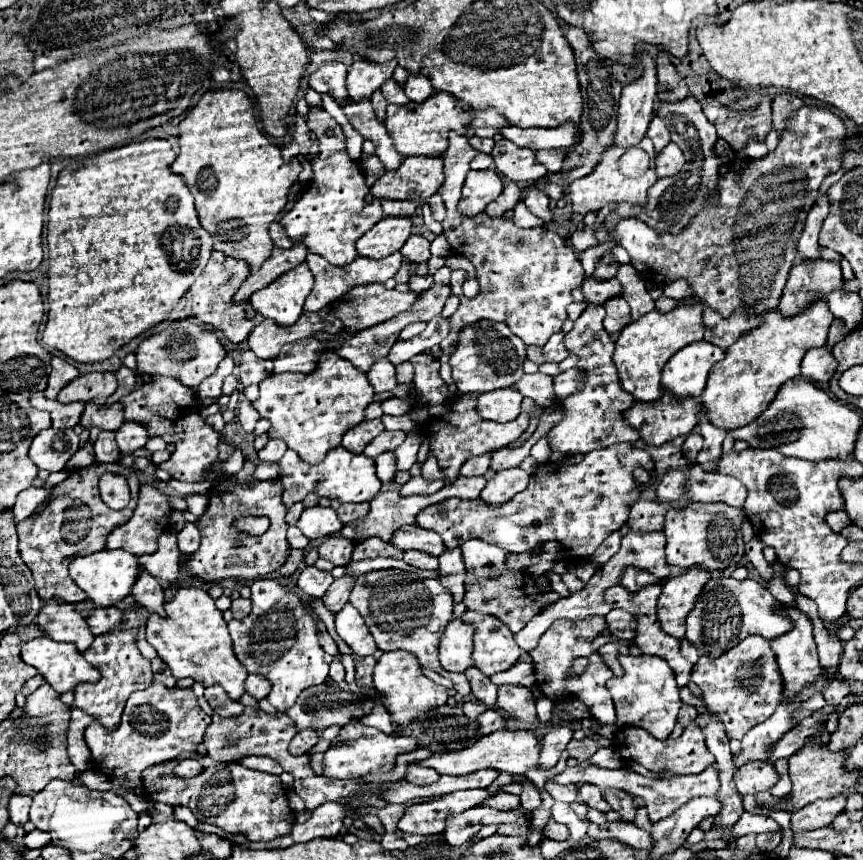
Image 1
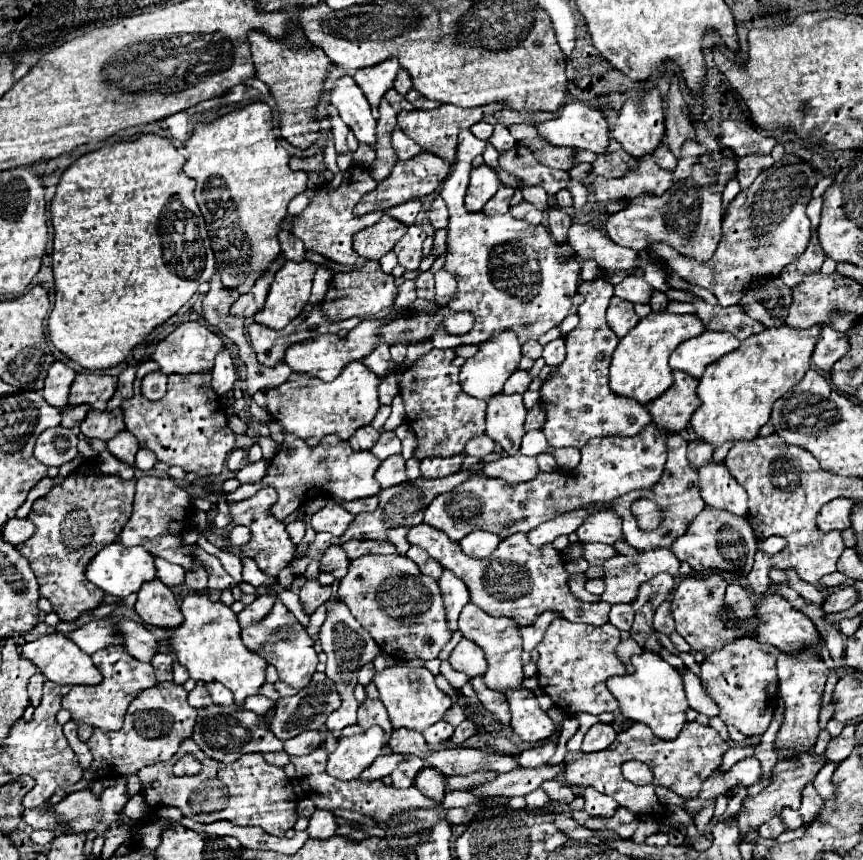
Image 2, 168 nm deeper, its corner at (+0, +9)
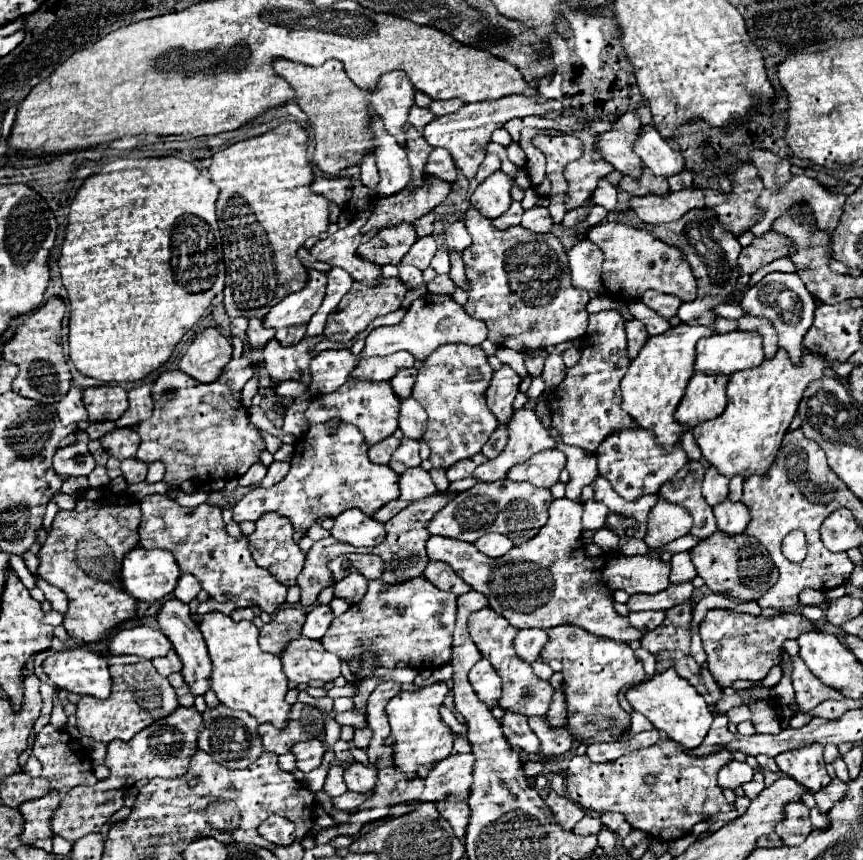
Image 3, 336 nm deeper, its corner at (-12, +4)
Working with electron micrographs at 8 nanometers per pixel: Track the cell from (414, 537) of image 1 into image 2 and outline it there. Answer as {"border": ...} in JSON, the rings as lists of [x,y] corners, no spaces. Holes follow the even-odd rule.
{"border":[[[426,523],[410,527],[408,543],[426,549],[430,557],[442,563],[442,567],[454,571],[454,575],[458,575],[466,583],[470,591],[470,601],[478,605],[480,609],[484,609],[488,615],[510,617],[518,625],[530,625],[534,623],[536,615],[540,615],[546,609],[552,609],[574,623],[602,625],[608,621],[610,605],[582,603],[570,593],[568,573],[564,571],[564,561],[556,555],[556,549],[552,545],[530,547],[526,535],[510,535],[500,541],[498,549],[494,551],[494,555],[490,555],[490,559],[474,561],[466,557],[462,549],[458,547],[458,543],[450,541],[446,533]]]}

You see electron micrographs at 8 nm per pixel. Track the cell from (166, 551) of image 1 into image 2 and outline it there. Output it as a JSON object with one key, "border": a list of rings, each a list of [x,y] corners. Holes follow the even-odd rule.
{"border":[[[154,557],[154,565],[156,565],[156,575],[164,585],[180,585],[184,581],[184,567],[180,565],[172,565],[162,557]]]}

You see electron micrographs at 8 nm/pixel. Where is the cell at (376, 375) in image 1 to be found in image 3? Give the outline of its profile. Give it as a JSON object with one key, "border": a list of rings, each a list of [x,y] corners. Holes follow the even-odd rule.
{"border":[[[402,400],[402,408],[400,408],[400,430],[406,438],[410,440],[422,440],[424,432],[426,432],[426,412],[424,408],[414,400]]]}

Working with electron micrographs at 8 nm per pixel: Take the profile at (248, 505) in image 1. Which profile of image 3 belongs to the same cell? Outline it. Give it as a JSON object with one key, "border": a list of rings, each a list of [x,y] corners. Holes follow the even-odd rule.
{"border":[[[274,514],[262,516],[262,520],[256,522],[256,530],[248,536],[248,542],[250,542],[252,558],[260,568],[266,568],[284,586],[296,584],[296,576],[304,568],[304,552],[292,540],[290,520],[282,520],[282,516],[274,516]]]}

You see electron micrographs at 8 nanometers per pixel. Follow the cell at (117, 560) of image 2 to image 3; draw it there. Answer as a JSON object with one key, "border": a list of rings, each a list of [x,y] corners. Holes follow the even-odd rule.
{"border":[[[134,548],[122,562],[122,584],[140,602],[156,602],[174,592],[182,570],[172,552],[164,548]]]}

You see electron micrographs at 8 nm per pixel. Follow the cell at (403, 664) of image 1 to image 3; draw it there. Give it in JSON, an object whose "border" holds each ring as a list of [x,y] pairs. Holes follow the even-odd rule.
{"border":[[[432,684],[432,686],[422,688],[420,692],[400,692],[384,708],[384,712],[390,720],[390,728],[392,728],[390,736],[386,738],[386,744],[392,746],[394,766],[400,768],[400,772],[408,780],[418,778],[418,770],[422,766],[432,768],[440,760],[448,758],[452,752],[454,736],[440,718],[440,706],[442,706],[446,694],[448,694],[446,684]]]}

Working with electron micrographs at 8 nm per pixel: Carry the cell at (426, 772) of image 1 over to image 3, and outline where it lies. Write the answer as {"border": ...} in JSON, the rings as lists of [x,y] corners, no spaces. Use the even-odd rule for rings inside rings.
{"border":[[[442,802],[442,804],[436,804],[436,808],[438,808],[440,816],[442,816],[444,820],[448,820],[448,824],[450,824],[452,830],[454,830],[454,834],[456,834],[460,840],[464,840],[464,836],[466,836],[466,826],[468,826],[468,822],[470,822],[470,808],[468,808],[468,804],[466,804],[466,802],[454,802],[454,804]]]}

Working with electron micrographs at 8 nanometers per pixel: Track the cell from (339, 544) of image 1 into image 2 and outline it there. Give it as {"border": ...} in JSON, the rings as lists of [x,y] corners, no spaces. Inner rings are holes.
{"border":[[[330,545],[320,559],[320,569],[330,571],[336,579],[340,579],[342,575],[346,575],[348,563],[350,559],[346,557],[346,551],[342,549],[342,545]]]}

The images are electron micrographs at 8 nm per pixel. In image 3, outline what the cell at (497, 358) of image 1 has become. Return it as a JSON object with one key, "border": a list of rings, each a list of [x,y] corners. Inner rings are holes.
{"border":[[[504,366],[502,370],[494,372],[494,378],[490,382],[486,400],[488,400],[490,412],[496,416],[498,424],[508,424],[510,422],[510,418],[514,414],[512,400],[518,394],[518,384],[520,384],[520,378],[510,366]]]}

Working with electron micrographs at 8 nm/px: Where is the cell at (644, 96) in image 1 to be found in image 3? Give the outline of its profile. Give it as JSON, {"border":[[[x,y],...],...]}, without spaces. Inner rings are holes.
{"border":[[[650,124],[642,128],[642,134],[636,140],[636,152],[642,158],[644,166],[648,166],[656,176],[674,176],[680,174],[686,164],[678,150],[670,146],[668,140],[660,136],[660,132]]]}

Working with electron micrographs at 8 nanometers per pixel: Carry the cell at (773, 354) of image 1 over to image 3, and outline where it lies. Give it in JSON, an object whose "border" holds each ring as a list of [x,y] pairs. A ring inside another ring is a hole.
{"border":[[[780,348],[772,360],[764,360],[758,368],[748,368],[730,376],[728,406],[724,414],[692,428],[704,460],[726,478],[766,474],[776,458],[782,436],[796,416],[802,392],[812,380],[822,376],[824,366],[826,360],[822,360],[822,356],[810,356],[810,352],[804,352],[802,364],[794,366],[790,364],[786,350]]]}

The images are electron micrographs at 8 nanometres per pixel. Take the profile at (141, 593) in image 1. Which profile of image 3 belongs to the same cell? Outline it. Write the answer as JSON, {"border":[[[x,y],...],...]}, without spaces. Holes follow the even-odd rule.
{"border":[[[168,600],[160,614],[158,614],[158,626],[160,630],[170,638],[170,642],[174,644],[176,648],[176,654],[182,658],[182,676],[184,676],[184,682],[188,684],[190,692],[194,696],[204,696],[208,690],[210,690],[210,674],[212,674],[212,664],[210,664],[210,656],[208,656],[208,650],[206,650],[206,644],[202,640],[202,634],[198,630],[198,624],[192,620],[190,616],[190,610],[188,610],[188,604],[182,604],[180,600]]]}

